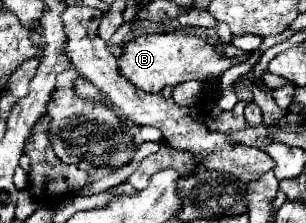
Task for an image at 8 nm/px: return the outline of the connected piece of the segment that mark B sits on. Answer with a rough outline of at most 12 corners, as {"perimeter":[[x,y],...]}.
{"perimeter":[[136,34],[120,76],[148,94],[218,78],[232,58],[198,36]]}

